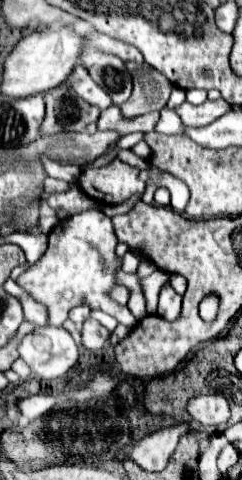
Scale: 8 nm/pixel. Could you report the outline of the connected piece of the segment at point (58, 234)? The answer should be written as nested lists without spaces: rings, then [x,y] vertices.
[[[100,210],[74,214],[58,222],[48,238],[50,244],[46,254],[18,278],[18,284],[50,308],[52,326],[62,326],[72,306],[86,304],[90,308],[98,308],[118,304],[110,298],[110,290],[118,284],[116,274],[122,268],[122,260],[116,256],[118,238],[108,216]]]

